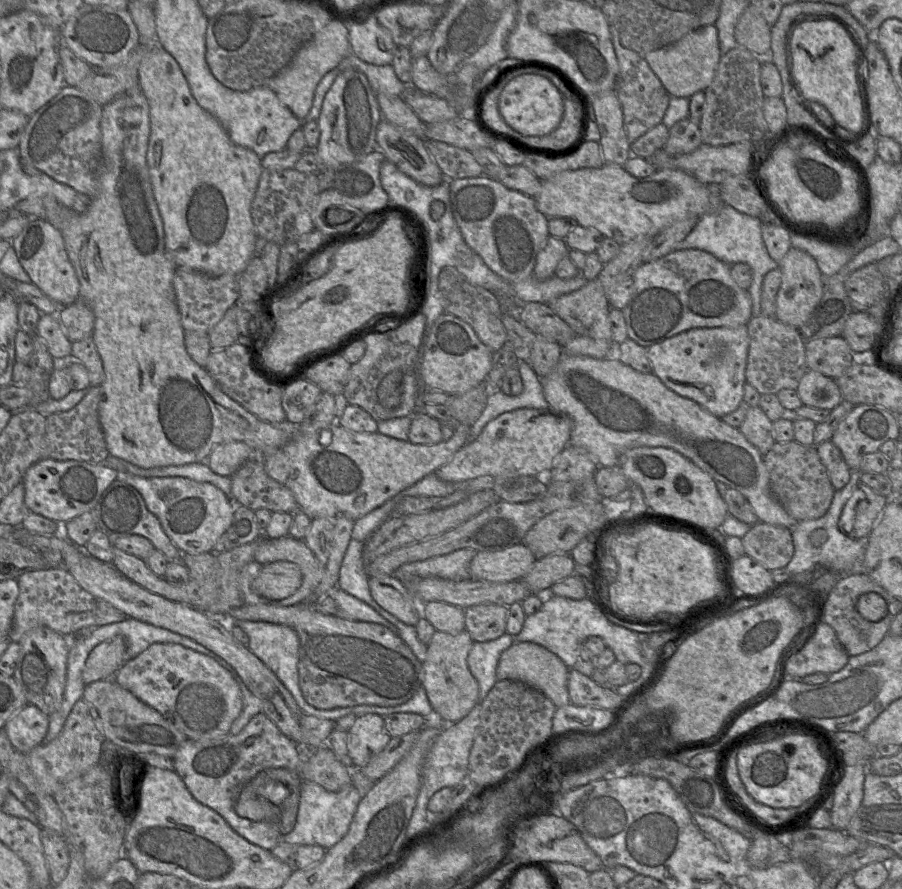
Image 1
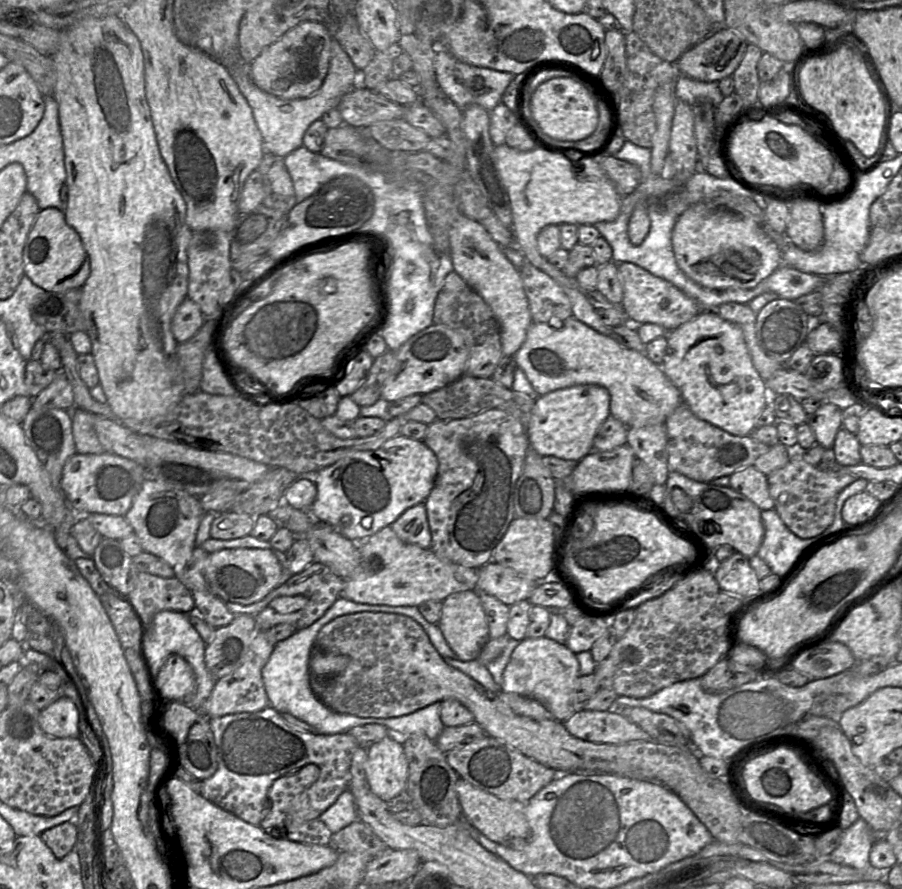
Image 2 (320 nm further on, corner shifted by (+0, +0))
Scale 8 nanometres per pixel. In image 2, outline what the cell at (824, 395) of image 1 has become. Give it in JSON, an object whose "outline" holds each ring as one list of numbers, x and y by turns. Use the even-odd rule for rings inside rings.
{"outline":[[826,401,809,416,808,423,817,444,826,449,832,449,836,434,842,427,842,410,837,404]]}

